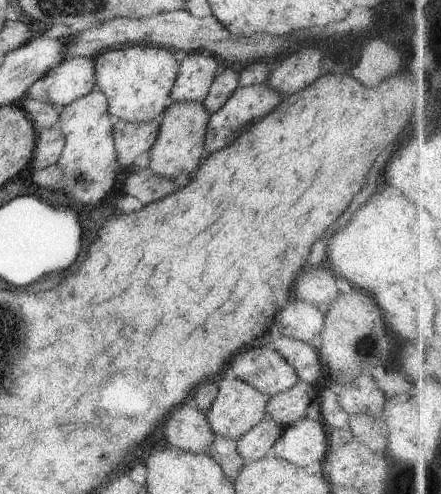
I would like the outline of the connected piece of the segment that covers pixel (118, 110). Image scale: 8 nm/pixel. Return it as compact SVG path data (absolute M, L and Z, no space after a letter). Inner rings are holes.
M141 43L94 56L95 85L106 96L113 120L149 122L170 107L169 95L179 72L179 62L173 53L170 49Z

